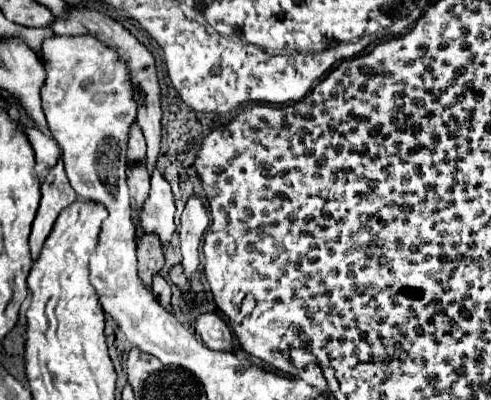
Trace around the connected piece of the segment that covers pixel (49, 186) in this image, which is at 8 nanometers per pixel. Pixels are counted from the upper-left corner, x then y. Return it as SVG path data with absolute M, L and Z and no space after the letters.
M59 157L57 165L49 169L49 175L45 177L45 181L41 185L41 203L39 203L37 217L33 221L31 237L29 237L33 259L37 259L37 255L43 247L47 235L51 233L59 213L65 207L69 207L75 199L77 199L77 195L75 195L73 187L69 185L69 179L63 169L63 159Z

